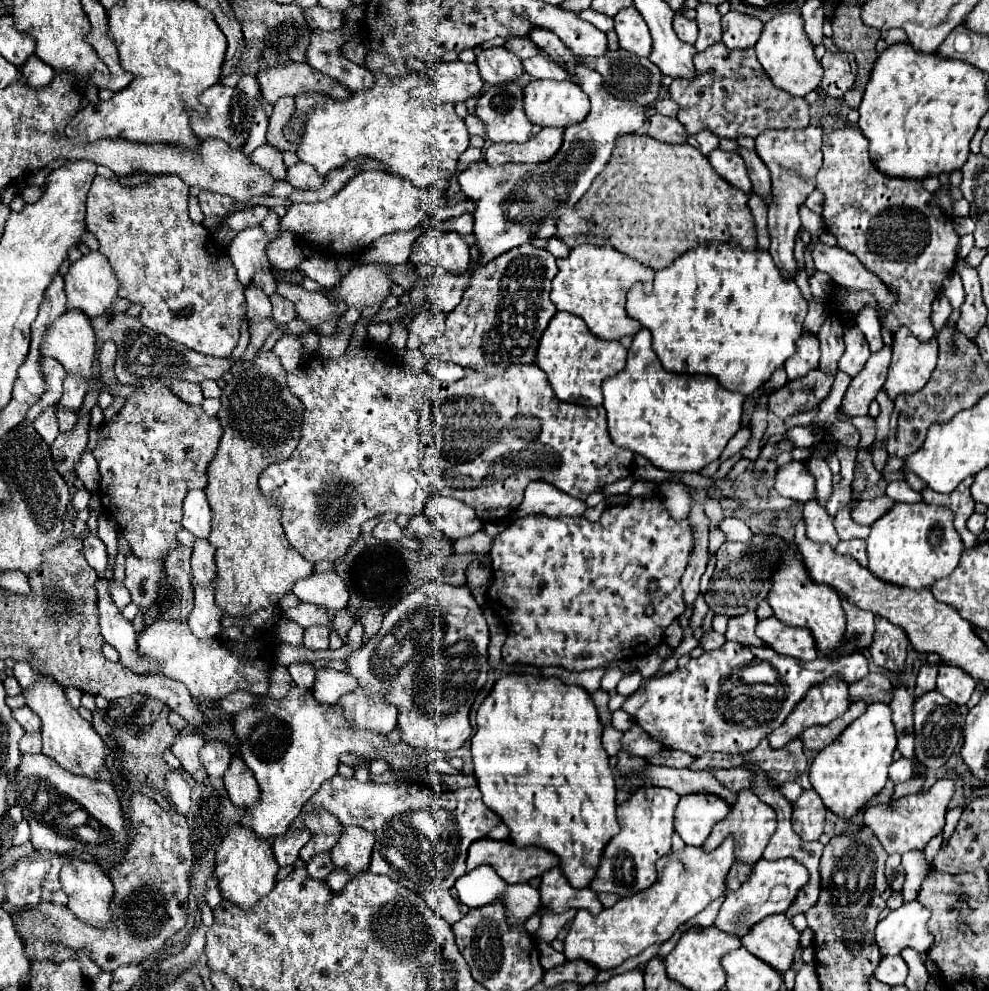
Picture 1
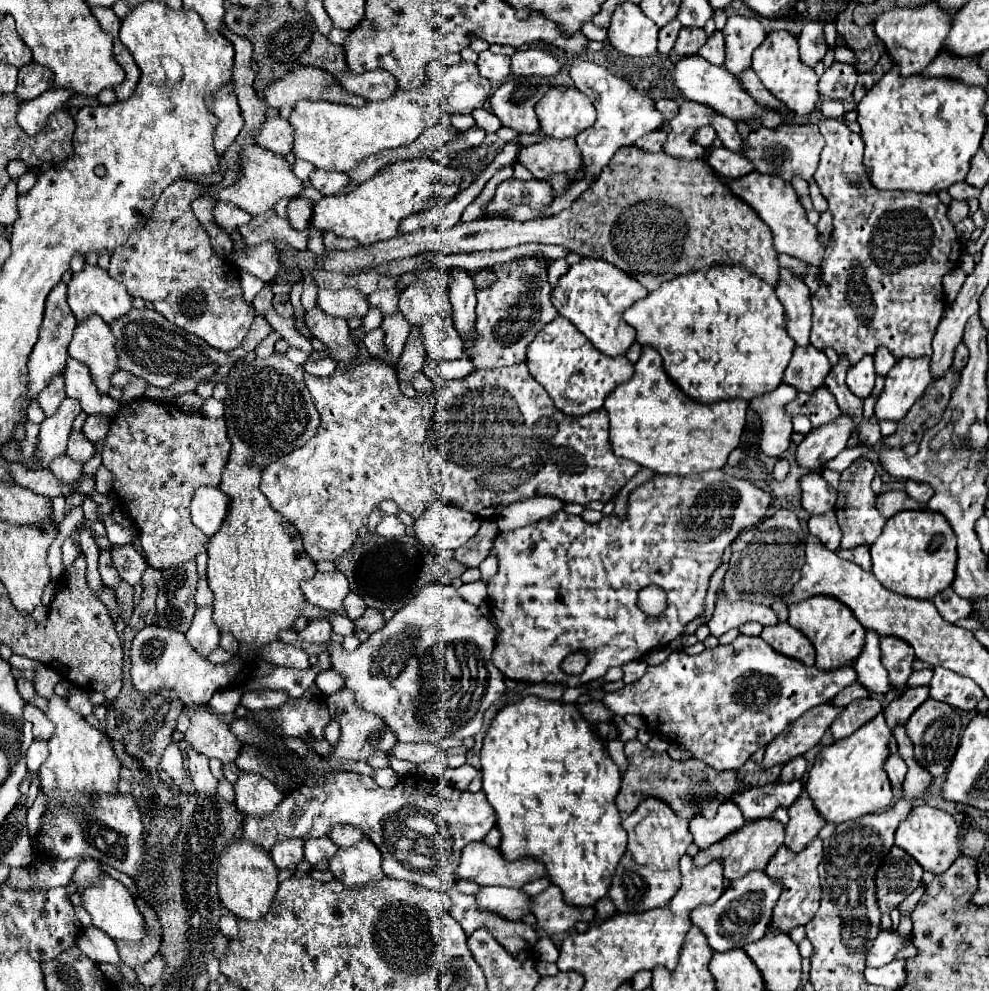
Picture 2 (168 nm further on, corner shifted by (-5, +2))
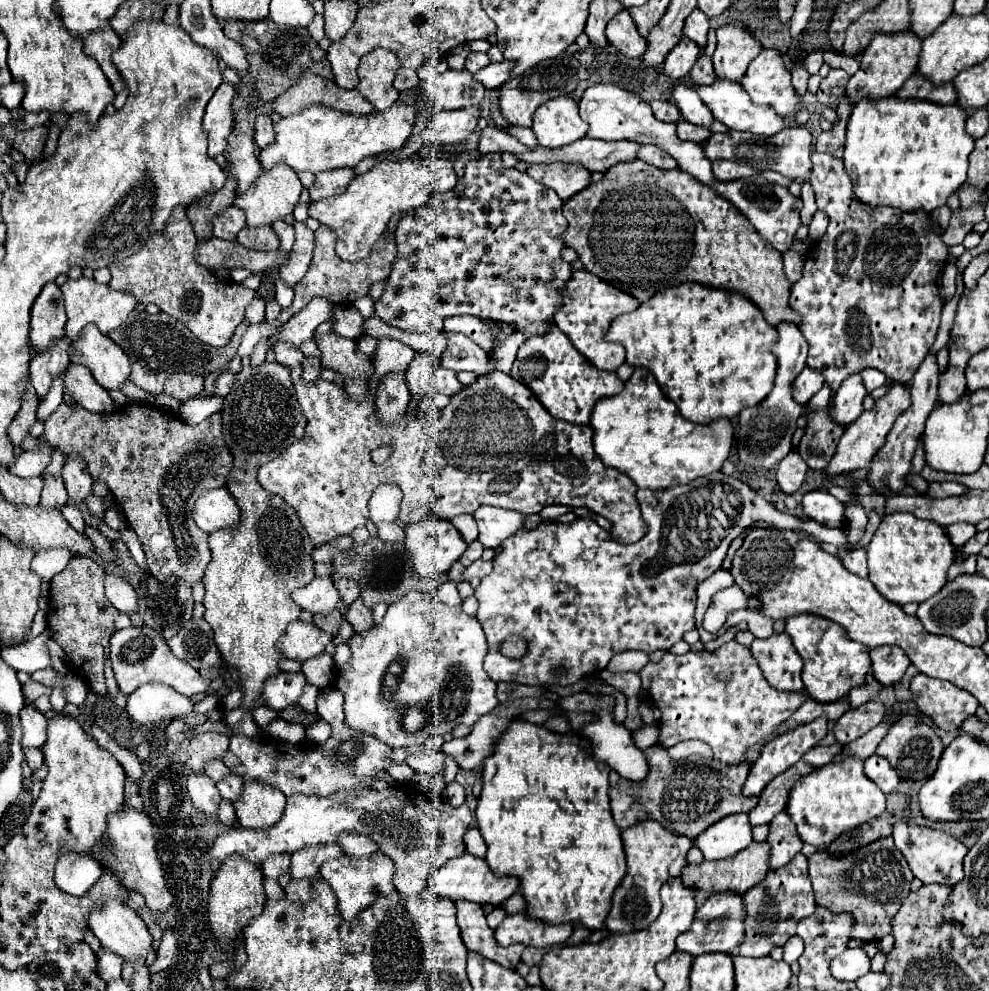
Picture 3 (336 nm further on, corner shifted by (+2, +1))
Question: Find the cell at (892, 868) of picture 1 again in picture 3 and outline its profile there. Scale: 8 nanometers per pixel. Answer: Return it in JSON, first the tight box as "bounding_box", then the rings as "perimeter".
{"bounding_box":[808,838,912,942],"perimeter":[[[892,838],[876,840],[846,858],[832,858],[818,850],[808,858],[808,872],[816,896],[816,904],[830,908],[832,912],[850,912],[856,920],[852,938],[866,942],[880,940],[890,934],[890,922],[898,912],[902,900],[910,894],[912,872],[902,852],[896,850]]]}

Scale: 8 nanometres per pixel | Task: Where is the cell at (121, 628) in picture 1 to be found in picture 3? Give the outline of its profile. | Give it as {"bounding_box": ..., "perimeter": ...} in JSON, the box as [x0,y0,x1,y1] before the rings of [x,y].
{"bounding_box":[62,506,86,534],"perimeter":[[[64,506],[62,508],[62,514],[64,514],[64,518],[68,520],[68,524],[72,524],[72,528],[76,528],[80,534],[84,534],[84,528],[86,528],[86,522],[84,522],[84,518],[82,518],[82,514],[80,514],[80,510],[76,508],[76,506]]]}

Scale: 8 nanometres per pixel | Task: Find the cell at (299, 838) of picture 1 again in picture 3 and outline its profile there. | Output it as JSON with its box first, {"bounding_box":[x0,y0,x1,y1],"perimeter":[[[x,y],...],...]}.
{"bounding_box":[262,856,290,878],"perimeter":[[[270,856],[262,864],[262,872],[266,878],[278,878],[280,874],[288,872],[290,868],[290,856]]]}

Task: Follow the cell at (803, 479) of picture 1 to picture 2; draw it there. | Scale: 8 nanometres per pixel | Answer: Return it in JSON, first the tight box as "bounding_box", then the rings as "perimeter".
{"bounding_box":[801,473,835,515],"perimeter":[[[807,473],[801,477],[801,495],[801,505],[811,515],[823,515],[835,509],[831,485],[821,477],[821,473]]]}

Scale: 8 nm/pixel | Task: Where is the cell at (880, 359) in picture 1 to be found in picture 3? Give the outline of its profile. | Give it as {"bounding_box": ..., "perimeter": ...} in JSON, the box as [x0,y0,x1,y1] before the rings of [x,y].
{"bounding_box":[776,450,808,494],"perimeter":[[[792,450],[776,468],[778,486],[782,488],[782,492],[792,494],[802,486],[806,472],[808,472],[808,464],[804,464],[804,458],[800,456],[798,450]]]}

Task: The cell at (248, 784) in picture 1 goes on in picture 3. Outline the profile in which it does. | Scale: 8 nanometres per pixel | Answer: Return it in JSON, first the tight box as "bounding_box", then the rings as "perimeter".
{"bounding_box":[232,780,286,830],"perimeter":[[[250,780],[244,782],[240,800],[236,800],[236,804],[232,806],[240,826],[258,830],[276,824],[284,812],[284,804],[286,796],[280,790]]]}

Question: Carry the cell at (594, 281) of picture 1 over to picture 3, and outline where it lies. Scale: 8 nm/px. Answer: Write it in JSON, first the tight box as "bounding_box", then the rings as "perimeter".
{"bounding_box":[554,270,640,372],"perimeter":[[[576,270],[572,274],[572,280],[568,280],[566,288],[560,290],[560,296],[562,296],[562,306],[560,312],[556,312],[554,316],[554,324],[572,340],[578,352],[584,354],[586,360],[600,370],[614,372],[620,364],[624,364],[626,358],[624,346],[606,340],[606,332],[616,316],[636,310],[640,302],[634,296],[628,296],[626,292],[620,292],[612,284],[600,280],[596,274],[588,270]]]}

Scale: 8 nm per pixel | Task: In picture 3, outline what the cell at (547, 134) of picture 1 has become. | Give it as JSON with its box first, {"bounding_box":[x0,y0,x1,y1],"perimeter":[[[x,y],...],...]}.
{"bounding_box":[528,162,590,200],"perimeter":[[[552,162],[552,164],[530,164],[528,176],[546,184],[548,188],[556,190],[562,200],[568,200],[576,192],[584,190],[590,180],[590,172],[580,164],[566,164],[566,162]]]}

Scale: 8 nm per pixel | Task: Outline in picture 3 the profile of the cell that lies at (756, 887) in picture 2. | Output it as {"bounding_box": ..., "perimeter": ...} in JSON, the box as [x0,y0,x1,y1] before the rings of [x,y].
{"bounding_box":[676,892,744,956],"perimeter":[[[716,892],[702,908],[698,908],[692,928],[676,938],[676,948],[692,956],[708,952],[732,952],[732,948],[744,942],[744,916],[744,896],[736,896],[736,892]]]}

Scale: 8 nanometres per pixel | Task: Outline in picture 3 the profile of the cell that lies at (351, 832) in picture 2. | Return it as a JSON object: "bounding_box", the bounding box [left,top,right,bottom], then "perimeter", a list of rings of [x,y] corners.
{"bounding_box":[338,832,378,858],"perimeter":[[[346,832],[344,836],[340,836],[338,846],[342,848],[344,854],[358,856],[358,858],[364,858],[364,856],[368,858],[368,856],[378,852],[378,846],[368,836],[362,836],[362,834],[356,834],[356,832]]]}

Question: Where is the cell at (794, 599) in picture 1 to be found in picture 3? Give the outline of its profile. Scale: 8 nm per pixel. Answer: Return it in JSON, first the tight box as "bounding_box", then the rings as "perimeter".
{"bounding_box":[786,616,870,702],"perimeter":[[[792,616],[792,620],[786,620],[786,634],[792,638],[796,652],[804,660],[802,682],[806,692],[818,702],[834,702],[848,696],[850,688],[862,684],[870,672],[868,648],[848,640],[848,636],[840,632],[840,624],[832,624],[832,620],[820,620],[820,616]]]}

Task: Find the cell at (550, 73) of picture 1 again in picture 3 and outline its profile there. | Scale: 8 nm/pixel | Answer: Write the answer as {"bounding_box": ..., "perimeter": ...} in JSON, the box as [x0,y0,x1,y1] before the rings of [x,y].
{"bounding_box":[474,60,516,88],"perimeter":[[[502,60],[496,64],[488,64],[482,72],[476,72],[474,78],[480,80],[486,88],[498,88],[512,78],[512,66],[516,66],[516,60]]]}

